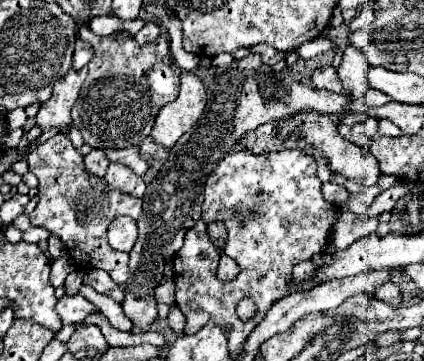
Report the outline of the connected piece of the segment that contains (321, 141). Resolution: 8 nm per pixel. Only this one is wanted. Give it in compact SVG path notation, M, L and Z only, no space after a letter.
M304 111L304 115L292 115L292 119L280 119L276 123L268 123L264 127L258 127L256 131L250 131L242 143L252 153L264 153L264 151L282 151L282 149L304 149L308 143L314 145L314 157L318 163L318 177L322 183L338 183L346 187L350 193L360 193L362 187L376 185L382 171L376 161L376 157L370 151L364 151L356 143L350 143L342 139L336 131L336 121L328 115L316 115L314 111Z

